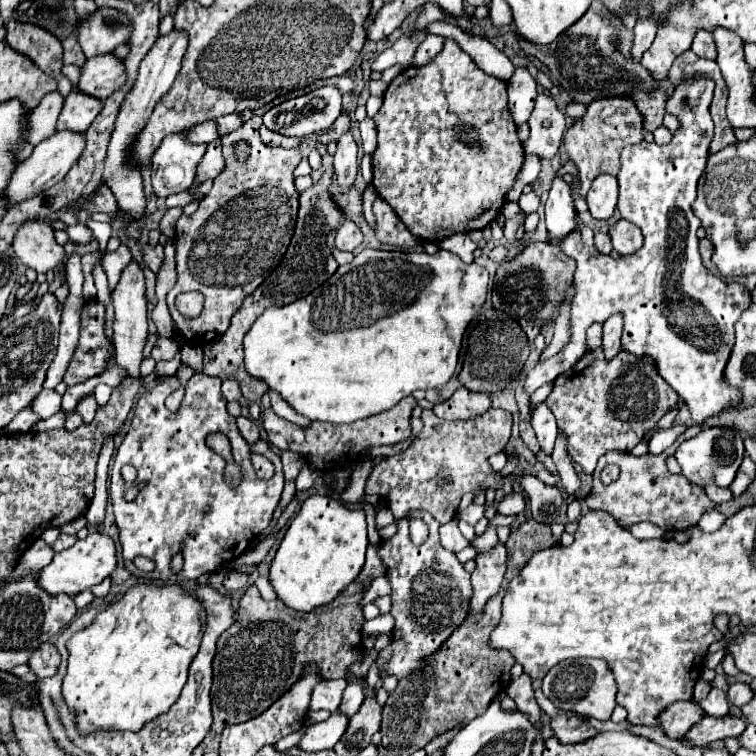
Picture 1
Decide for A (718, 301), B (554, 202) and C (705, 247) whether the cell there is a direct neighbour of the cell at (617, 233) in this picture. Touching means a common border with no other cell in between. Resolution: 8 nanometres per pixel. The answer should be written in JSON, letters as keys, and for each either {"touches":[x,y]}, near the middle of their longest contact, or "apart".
{"A":{"touches":[641,233]},"B":"apart","C":"apart"}

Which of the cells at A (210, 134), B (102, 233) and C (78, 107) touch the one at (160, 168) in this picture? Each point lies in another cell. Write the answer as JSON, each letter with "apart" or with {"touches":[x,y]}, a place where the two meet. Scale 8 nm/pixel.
{"A":{"touches":[194,140]},"B":"apart","C":"apart"}

